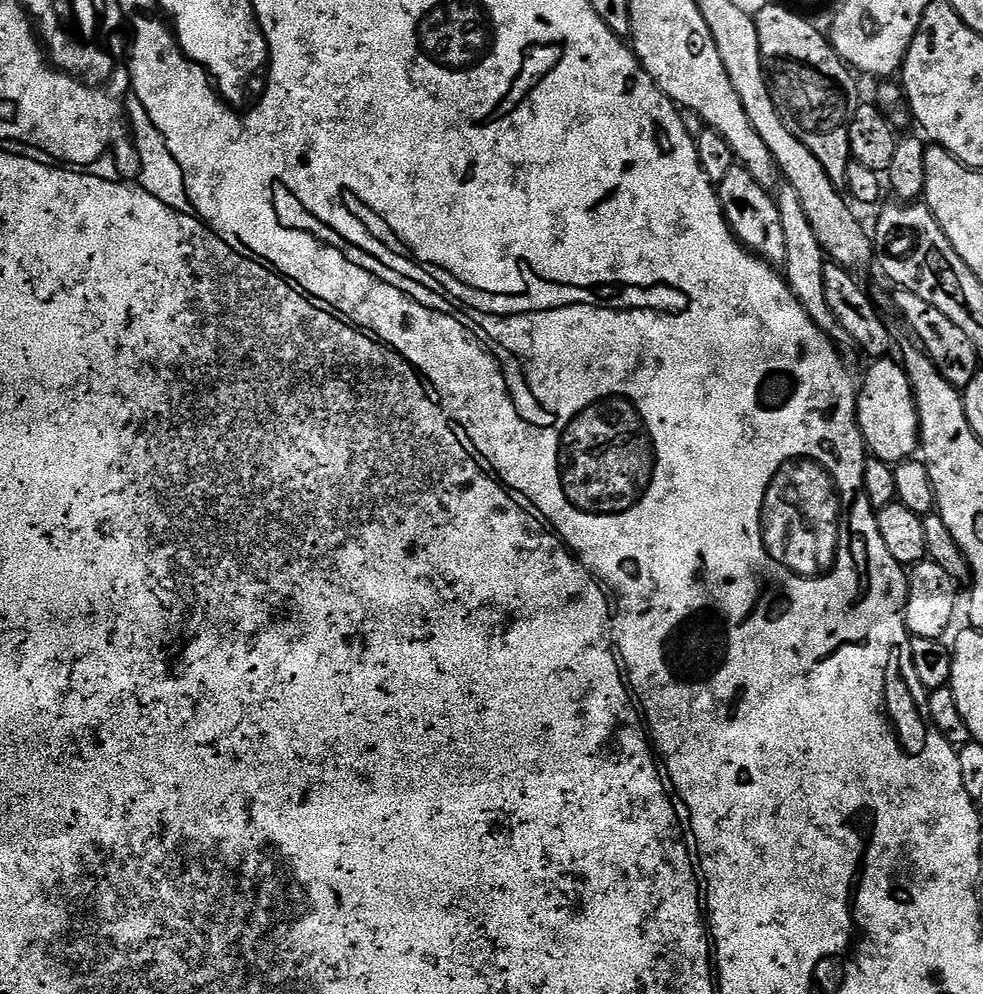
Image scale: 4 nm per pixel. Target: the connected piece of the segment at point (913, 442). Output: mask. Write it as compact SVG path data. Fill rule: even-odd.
M876 358L871 361L868 373L858 384L856 397L856 420L860 423L860 433L864 436L867 451L873 457L893 466L911 460L917 455L920 447L920 419L916 413L916 399L912 393L912 384L908 380L903 363L892 361L892 358Z

